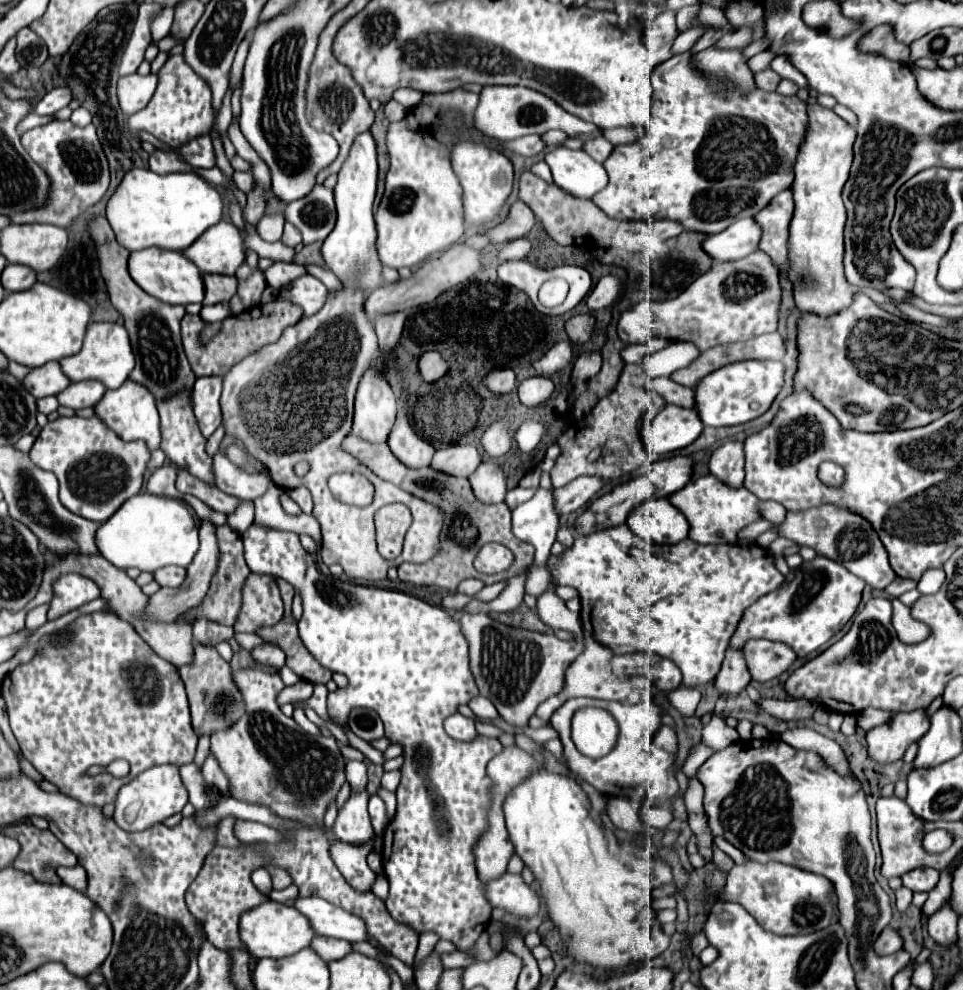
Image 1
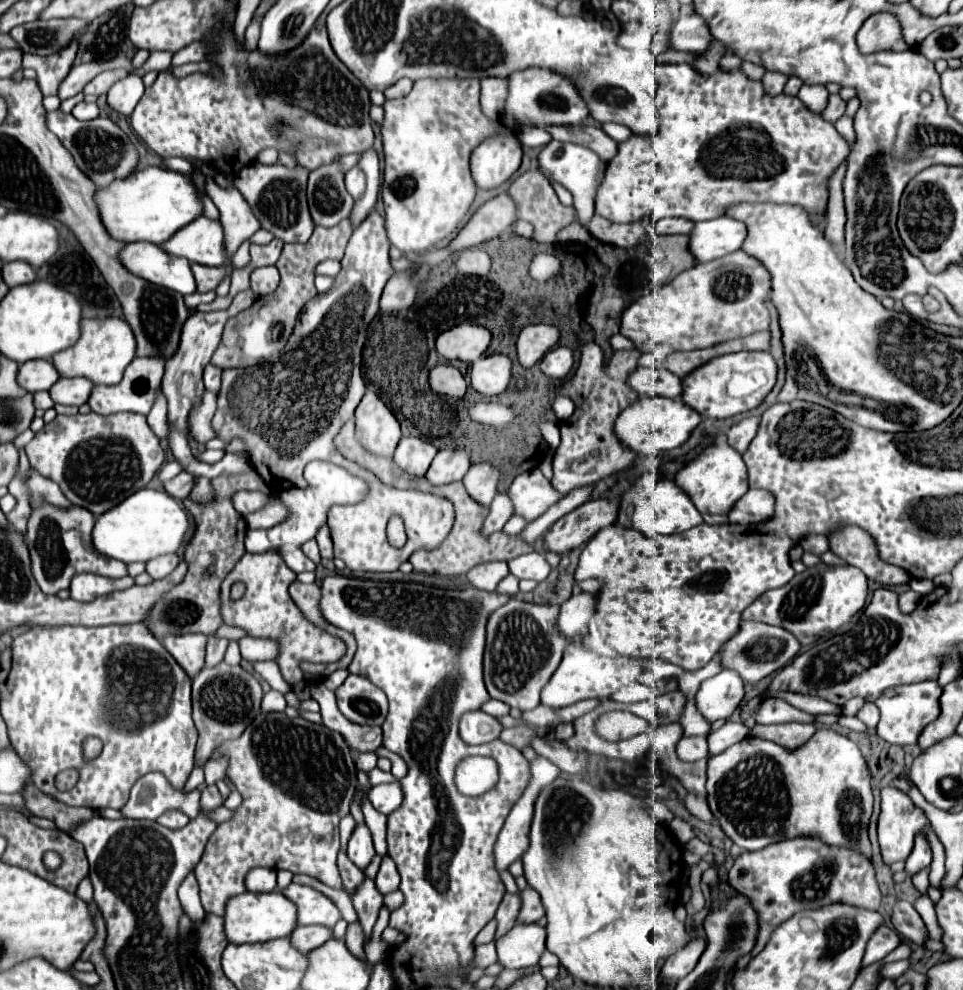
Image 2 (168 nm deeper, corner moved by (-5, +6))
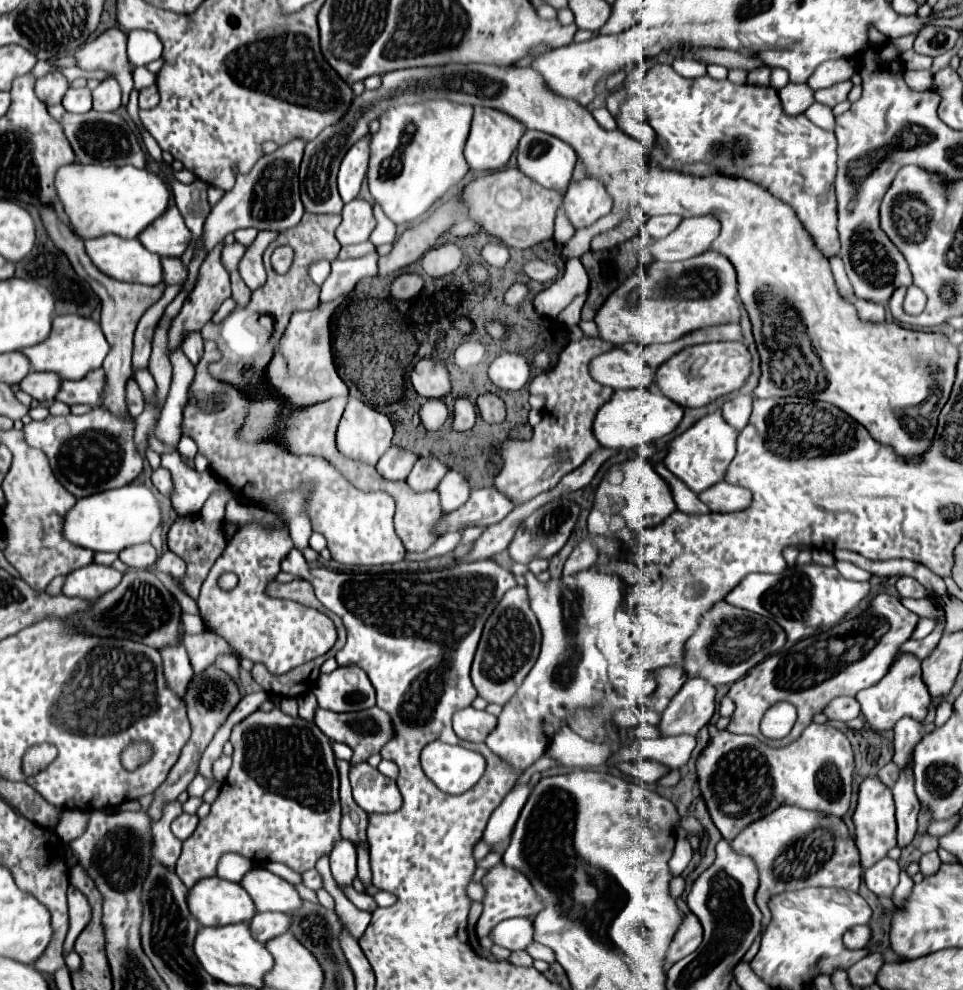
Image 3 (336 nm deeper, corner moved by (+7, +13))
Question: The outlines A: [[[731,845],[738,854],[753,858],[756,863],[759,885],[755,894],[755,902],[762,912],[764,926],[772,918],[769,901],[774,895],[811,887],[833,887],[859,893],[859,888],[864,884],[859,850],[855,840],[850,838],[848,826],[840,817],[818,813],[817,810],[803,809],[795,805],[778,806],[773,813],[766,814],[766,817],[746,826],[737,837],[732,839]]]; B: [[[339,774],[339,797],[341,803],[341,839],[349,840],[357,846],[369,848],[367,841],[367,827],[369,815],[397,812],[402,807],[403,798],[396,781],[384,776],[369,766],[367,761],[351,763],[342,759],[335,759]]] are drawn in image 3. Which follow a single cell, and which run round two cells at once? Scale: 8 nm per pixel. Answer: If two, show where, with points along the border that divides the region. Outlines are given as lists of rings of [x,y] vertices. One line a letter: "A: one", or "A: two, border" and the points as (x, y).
A: one
B: two, border (350, 762), (348, 779), (353, 800), (368, 815)

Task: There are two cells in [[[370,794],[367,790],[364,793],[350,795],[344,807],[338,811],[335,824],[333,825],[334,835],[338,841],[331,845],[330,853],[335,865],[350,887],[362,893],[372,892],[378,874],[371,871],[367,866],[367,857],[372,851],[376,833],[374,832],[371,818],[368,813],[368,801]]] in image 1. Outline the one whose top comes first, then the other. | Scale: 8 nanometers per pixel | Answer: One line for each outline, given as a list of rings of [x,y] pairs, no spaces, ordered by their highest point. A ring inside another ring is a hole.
[[[367,790],[350,795],[344,807],[338,811],[333,825],[338,840],[350,845],[364,845],[375,839],[376,833],[368,813],[369,798]]]
[[[338,840],[331,845],[330,853],[335,865],[350,887],[362,893],[372,892],[378,874],[367,866],[367,857],[374,840],[364,845],[350,845]]]

